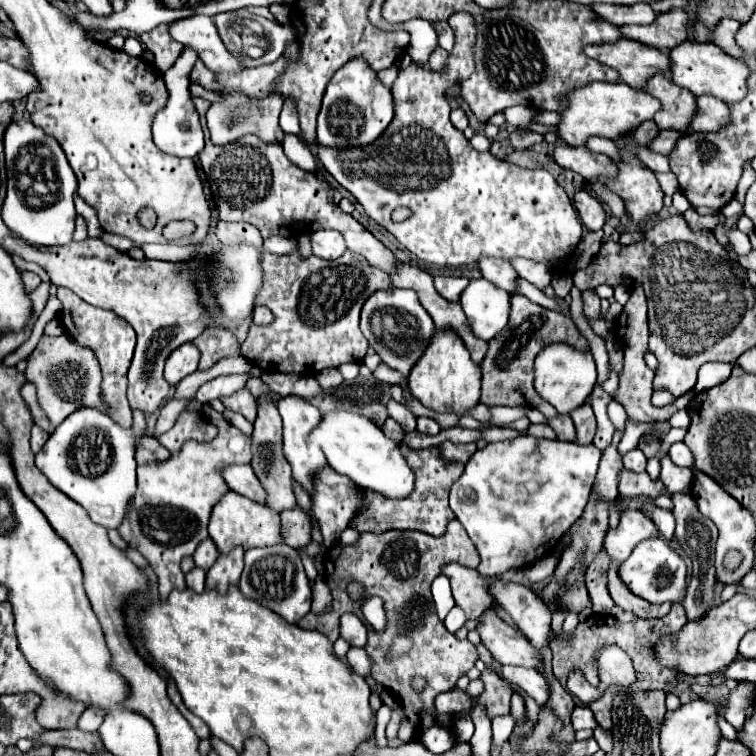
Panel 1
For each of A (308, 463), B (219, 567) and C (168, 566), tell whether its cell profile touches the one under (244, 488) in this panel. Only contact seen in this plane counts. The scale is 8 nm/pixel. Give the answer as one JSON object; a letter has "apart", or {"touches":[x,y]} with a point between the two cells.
{"A":"apart","B":"apart","C":{"touches":[223,469]}}

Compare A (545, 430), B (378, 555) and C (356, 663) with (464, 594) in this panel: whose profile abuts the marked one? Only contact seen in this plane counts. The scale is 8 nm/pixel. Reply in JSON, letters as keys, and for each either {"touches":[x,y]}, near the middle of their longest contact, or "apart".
{"A":"apart","B":{"touches":[459,564]},"C":"apart"}

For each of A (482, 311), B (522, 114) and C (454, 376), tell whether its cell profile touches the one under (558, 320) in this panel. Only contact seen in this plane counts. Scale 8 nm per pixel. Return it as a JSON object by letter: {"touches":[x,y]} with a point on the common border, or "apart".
{"A":{"touches":[508,320]},"B":"apart","C":{"touches":[480,382]}}

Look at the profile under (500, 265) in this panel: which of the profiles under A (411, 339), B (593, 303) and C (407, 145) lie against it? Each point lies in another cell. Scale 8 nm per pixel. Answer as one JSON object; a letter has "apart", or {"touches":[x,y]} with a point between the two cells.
{"A":"apart","B":"apart","C":{"touches":[494,256]}}

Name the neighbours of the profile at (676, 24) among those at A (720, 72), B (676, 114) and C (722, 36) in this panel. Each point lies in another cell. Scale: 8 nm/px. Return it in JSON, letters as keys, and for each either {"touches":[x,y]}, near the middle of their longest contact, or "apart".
{"A":{"touches":[676,44]},"B":"apart","C":"apart"}

